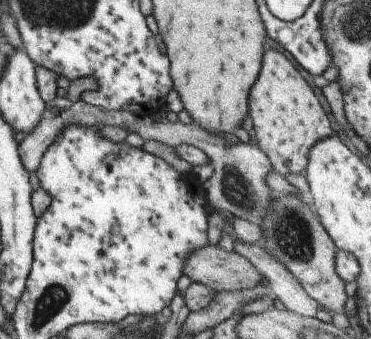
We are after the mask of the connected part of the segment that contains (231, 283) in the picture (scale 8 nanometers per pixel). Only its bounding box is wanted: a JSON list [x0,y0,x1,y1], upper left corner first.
[184,241,262,292]

